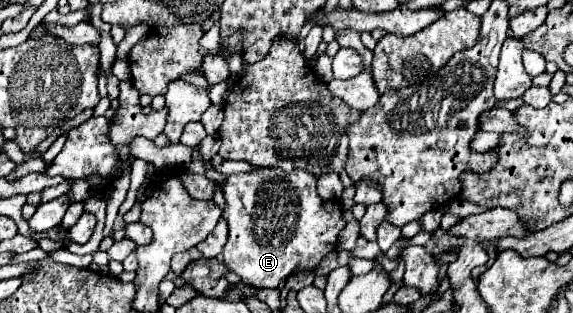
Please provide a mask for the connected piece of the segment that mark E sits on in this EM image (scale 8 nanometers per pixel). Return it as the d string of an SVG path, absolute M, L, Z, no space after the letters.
M254 167L248 173L230 175L224 185L222 193L226 199L226 207L222 217L228 223L230 237L224 245L224 263L230 271L238 273L244 281L258 287L272 287L276 289L278 283L290 277L294 271L312 271L318 263L338 245L338 233L346 225L342 219L342 205L338 201L326 201L316 193L316 177L302 169L294 169L286 173L284 169L276 167Z

